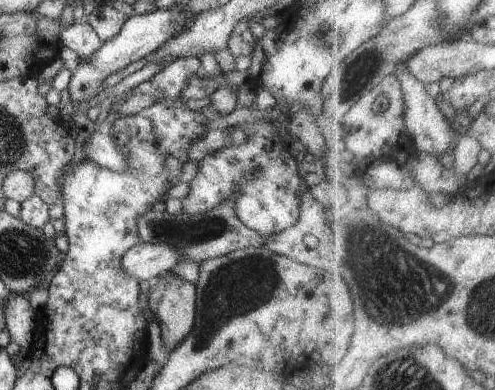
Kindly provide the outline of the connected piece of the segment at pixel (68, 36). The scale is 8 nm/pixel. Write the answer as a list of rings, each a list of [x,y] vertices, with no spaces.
[[[85,19],[68,28],[62,28],[60,40],[62,46],[67,46],[82,58],[96,54],[96,50],[100,50],[105,44],[105,41],[100,39]]]

